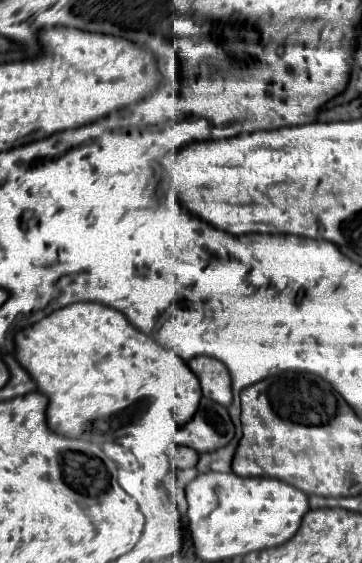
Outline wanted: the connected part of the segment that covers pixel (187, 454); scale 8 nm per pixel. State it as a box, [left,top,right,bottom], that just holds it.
[170,446,198,470]

